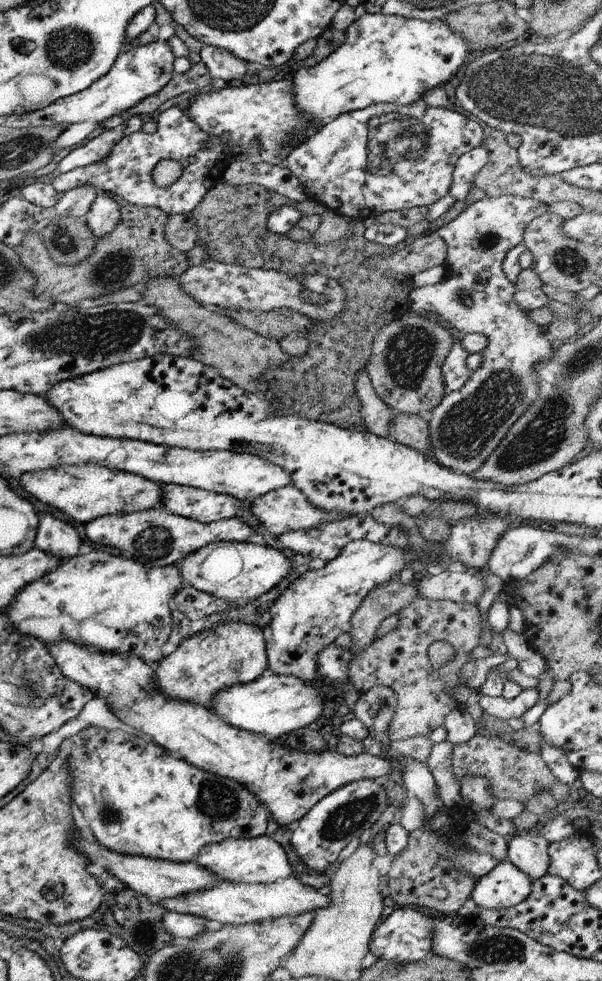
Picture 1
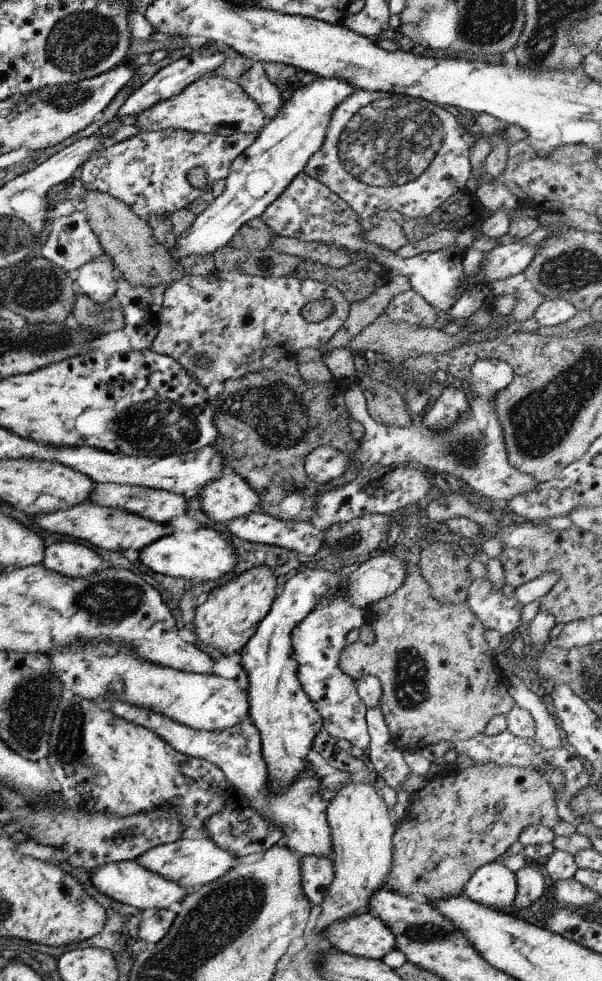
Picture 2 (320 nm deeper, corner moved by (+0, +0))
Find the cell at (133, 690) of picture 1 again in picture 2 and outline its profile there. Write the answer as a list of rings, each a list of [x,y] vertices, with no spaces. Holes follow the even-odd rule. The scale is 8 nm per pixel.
[[[112,699],[111,701],[98,702],[115,716],[131,724],[145,727],[159,735],[159,738],[162,738],[177,752],[185,756],[209,761],[212,765],[217,766],[225,775],[227,784],[239,791],[253,810],[256,810],[259,815],[264,816],[264,819],[270,820],[276,827],[280,828],[280,831],[287,836],[286,846],[293,852],[298,852],[302,857],[313,855],[314,857],[325,857],[331,860],[332,840],[326,819],[327,802],[318,793],[319,778],[309,771],[311,770],[310,762],[306,764],[306,767],[289,787],[279,793],[271,791],[268,786],[266,764],[262,758],[260,736],[255,725],[249,720],[221,730],[204,731],[186,727],[162,714],[123,701]]]

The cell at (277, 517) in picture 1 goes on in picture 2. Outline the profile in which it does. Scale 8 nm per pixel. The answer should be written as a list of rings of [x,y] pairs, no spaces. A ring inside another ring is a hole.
[[[223,470],[216,479],[206,482],[195,498],[200,509],[213,521],[227,523],[234,518],[258,512],[258,494],[233,470]]]

